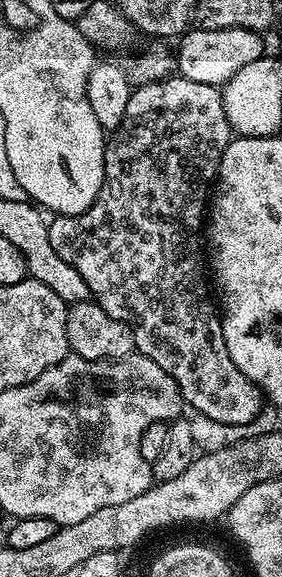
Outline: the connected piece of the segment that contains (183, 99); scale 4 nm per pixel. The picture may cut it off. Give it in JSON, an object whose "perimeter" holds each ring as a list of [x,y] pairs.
{"perimeter":[[[172,76],[163,78],[159,82],[145,82],[136,85],[129,96],[129,104],[125,108],[125,120],[106,139],[103,155],[105,156],[105,168],[103,169],[103,183],[101,192],[93,200],[93,204],[83,214],[64,214],[55,216],[48,221],[49,244],[53,244],[53,252],[65,260],[65,264],[73,264],[77,272],[81,272],[81,280],[91,289],[91,298],[98,306],[105,308],[113,320],[121,320],[129,324],[135,331],[135,349],[143,354],[153,364],[165,368],[169,376],[179,386],[179,391],[184,403],[193,408],[196,415],[204,414],[212,420],[222,424],[241,425],[244,428],[250,427],[265,407],[265,395],[237,364],[229,357],[229,348],[225,348],[225,336],[223,335],[223,320],[220,311],[217,309],[216,299],[213,297],[212,287],[209,285],[209,262],[205,257],[205,215],[209,210],[209,195],[213,190],[213,183],[216,181],[221,156],[225,148],[231,143],[233,131],[229,120],[225,116],[225,104],[223,103],[223,91],[218,86],[209,84],[197,84],[197,80],[189,80]]]}

